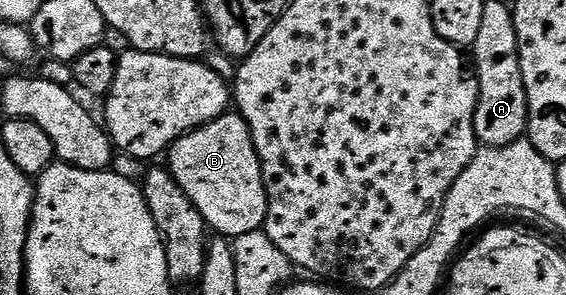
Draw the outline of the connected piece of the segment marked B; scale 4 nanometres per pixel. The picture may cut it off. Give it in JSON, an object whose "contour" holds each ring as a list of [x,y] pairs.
{"contour":[[[236,111],[215,118],[202,128],[181,136],[170,146],[167,167],[179,186],[191,198],[195,210],[218,237],[236,238],[260,232],[267,218],[267,194],[261,163],[247,122]]]}

